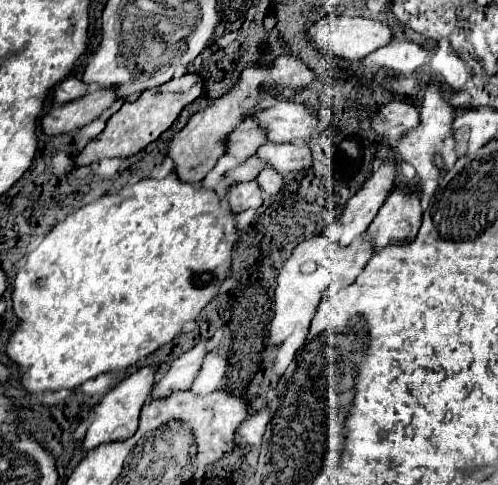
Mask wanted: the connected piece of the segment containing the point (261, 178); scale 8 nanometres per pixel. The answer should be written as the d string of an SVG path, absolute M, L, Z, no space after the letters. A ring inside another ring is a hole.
M265 168L259 176L257 176L257 184L261 186L263 192L267 194L277 194L283 188L283 176L277 174L277 170L273 168Z

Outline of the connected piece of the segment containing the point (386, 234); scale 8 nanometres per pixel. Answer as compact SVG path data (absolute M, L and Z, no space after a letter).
M395 186L367 234L375 240L375 250L393 242L411 242L421 226L421 198L417 188Z

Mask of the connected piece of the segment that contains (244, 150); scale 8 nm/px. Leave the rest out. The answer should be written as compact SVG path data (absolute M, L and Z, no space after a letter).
M243 124L229 134L227 142L229 142L227 152L233 154L239 162L245 162L259 150L259 146L263 146L267 142L267 132L261 126L255 126L255 124L245 126Z

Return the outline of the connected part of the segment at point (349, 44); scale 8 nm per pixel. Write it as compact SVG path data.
M341 16L333 24L331 24L331 20L325 20L325 18L317 20L309 28L309 36L327 54L335 54L335 56L341 56L341 58L353 62L353 60L361 60L361 58L369 56L371 52L375 52L377 48L389 44L393 40L393 30L387 22L377 22L371 18L361 18L361 16Z

